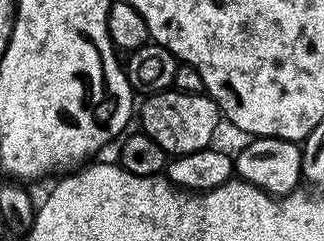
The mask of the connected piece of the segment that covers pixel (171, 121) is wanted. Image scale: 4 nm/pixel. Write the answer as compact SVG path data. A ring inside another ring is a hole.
M168 91L166 93L155 93L146 98L138 106L137 121L140 121L142 132L158 143L168 155L180 157L193 151L201 151L212 144L215 132L219 129L221 114L217 103L208 97L206 92L181 93Z

